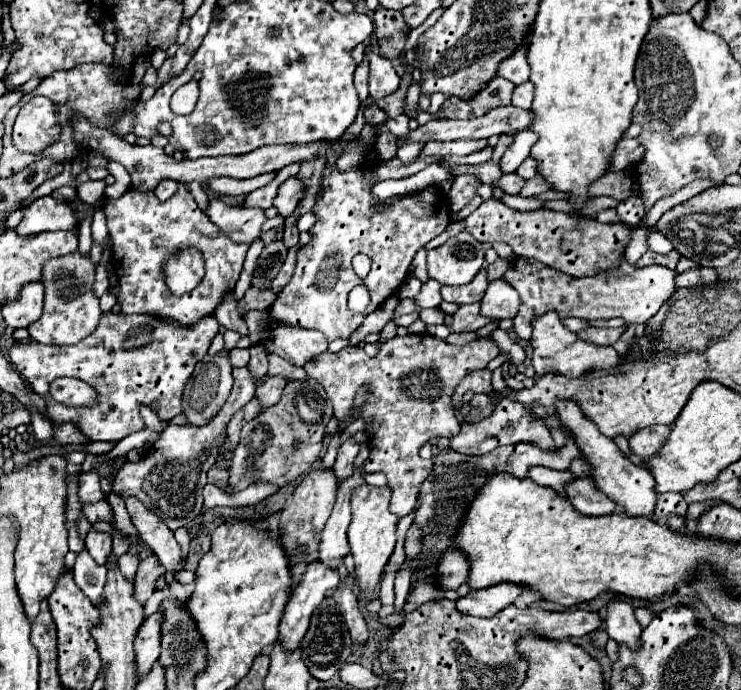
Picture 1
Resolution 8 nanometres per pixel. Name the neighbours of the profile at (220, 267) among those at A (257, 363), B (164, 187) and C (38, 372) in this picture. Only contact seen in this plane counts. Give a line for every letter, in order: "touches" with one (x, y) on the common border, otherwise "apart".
A: apart
B: touches (168, 197)
C: touches (165, 320)

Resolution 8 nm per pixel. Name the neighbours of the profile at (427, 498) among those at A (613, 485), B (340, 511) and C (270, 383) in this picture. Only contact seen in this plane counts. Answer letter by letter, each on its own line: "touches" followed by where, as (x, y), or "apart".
A: touches (575, 442)
B: apart
C: apart

